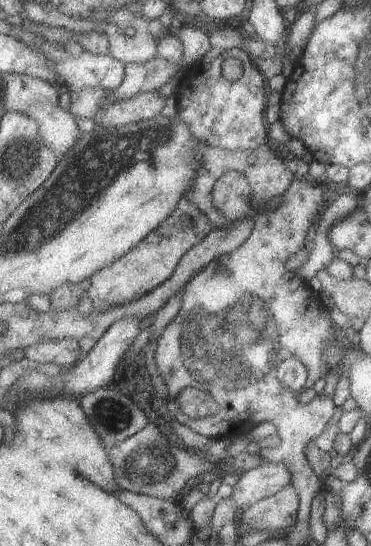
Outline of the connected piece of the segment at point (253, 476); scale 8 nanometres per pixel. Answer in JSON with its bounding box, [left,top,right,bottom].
[231,459,292,516]

